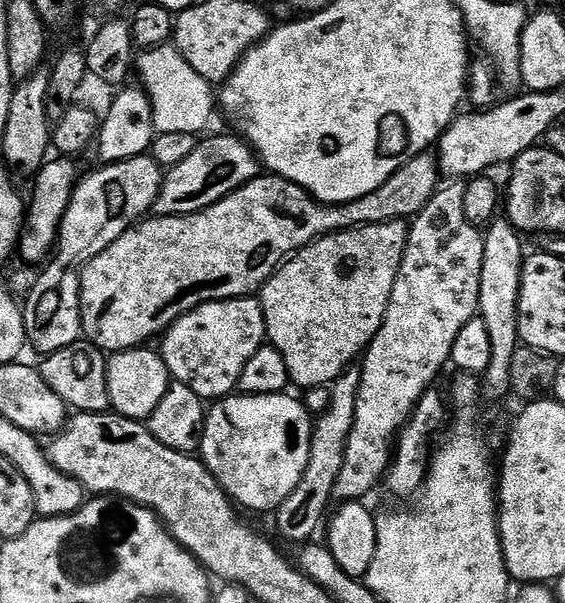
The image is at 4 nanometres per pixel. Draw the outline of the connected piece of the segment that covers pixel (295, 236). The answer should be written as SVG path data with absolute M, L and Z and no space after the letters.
M431 152L420 153L414 159L410 159L378 191L370 195L362 195L362 199L354 199L350 203L341 205L323 205L320 201L315 201L310 194L298 183L290 183L286 179L275 175L258 175L252 181L247 181L241 189L235 189L230 195L226 195L218 203L214 203L208 209L203 209L197 213L187 213L184 217L158 217L145 219L132 226L127 233L122 234L106 251L95 257L90 264L86 265L81 272L81 307L82 325L85 336L98 346L105 353L120 353L122 350L135 349L147 344L151 337L159 338L165 329L171 327L176 320L190 311L194 311L199 305L205 305L211 301L229 301L232 297L251 297L259 294L264 288L264 284L272 278L272 274L288 260L289 257L297 254L320 237L327 237L329 233L345 233L348 229L361 229L363 225L381 225L387 221L404 221L405 219L415 219L430 203L430 199L436 194L438 186L441 184L442 174L440 162Z

